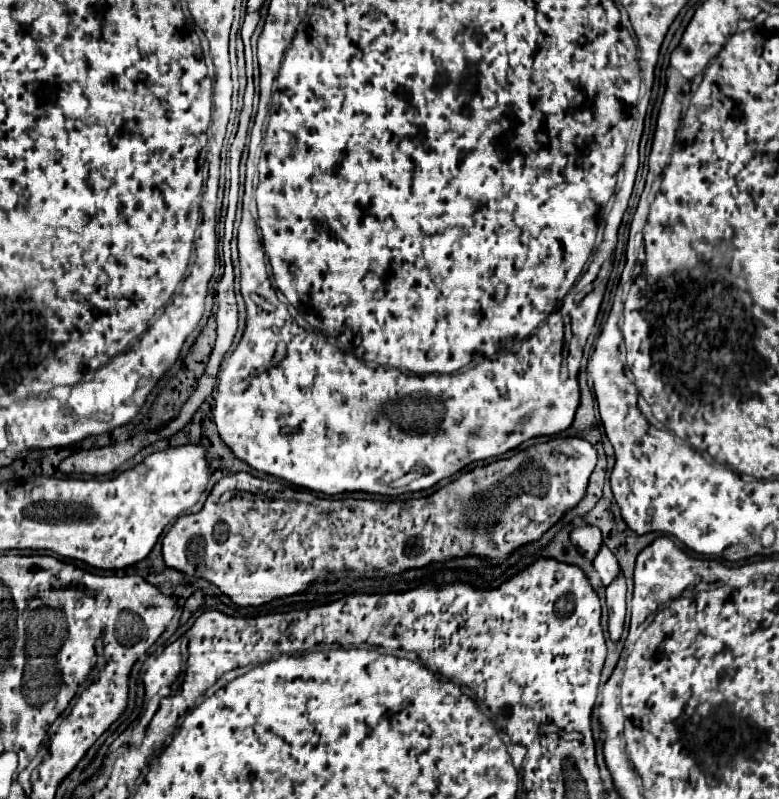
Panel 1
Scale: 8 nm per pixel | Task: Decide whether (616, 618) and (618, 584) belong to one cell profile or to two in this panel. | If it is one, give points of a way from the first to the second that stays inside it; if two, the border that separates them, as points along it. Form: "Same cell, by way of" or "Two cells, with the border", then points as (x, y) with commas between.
Same cell, by way of (618, 601)

